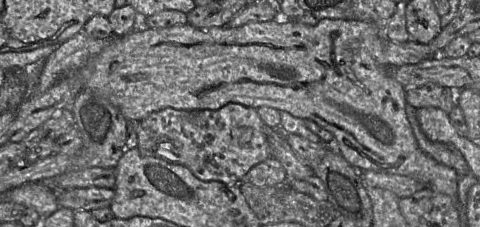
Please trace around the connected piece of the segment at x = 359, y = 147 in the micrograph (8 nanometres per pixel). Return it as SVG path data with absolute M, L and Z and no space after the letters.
M278 17L266 22L250 22L240 27L211 27L199 29L188 23L168 28L141 27L131 31L123 37L113 36L110 44L93 57L78 73L83 78L83 89L107 99L116 106L127 120L141 121L151 113L171 107L179 110L217 110L228 103L239 103L246 107L272 107L279 111L286 111L294 117L311 119L319 126L333 134L334 149L356 170L374 170L383 173L412 177L420 181L425 187L433 191L449 195L458 200L458 175L453 168L443 165L423 152L417 143L411 125L407 119L405 105L405 88L389 73L388 66L381 66L374 57L374 51L379 49L380 42L385 41L381 32L373 23L357 20L329 19L320 20L316 25L290 21Z

